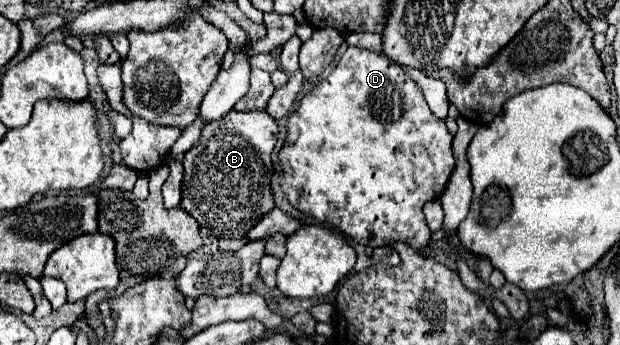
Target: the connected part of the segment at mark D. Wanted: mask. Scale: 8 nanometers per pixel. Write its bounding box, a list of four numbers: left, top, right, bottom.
[279,46,455,250]

